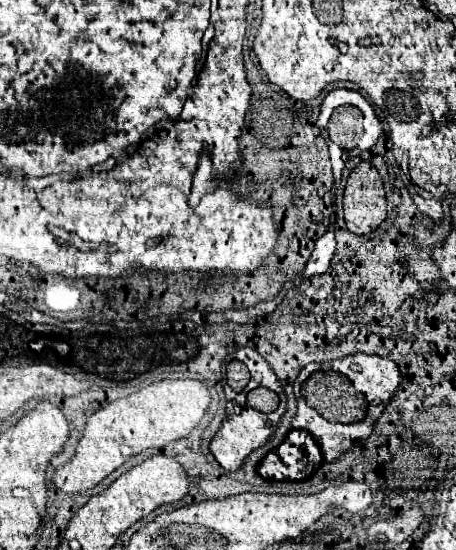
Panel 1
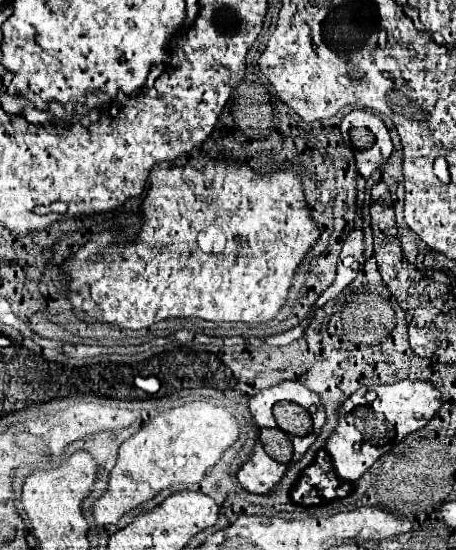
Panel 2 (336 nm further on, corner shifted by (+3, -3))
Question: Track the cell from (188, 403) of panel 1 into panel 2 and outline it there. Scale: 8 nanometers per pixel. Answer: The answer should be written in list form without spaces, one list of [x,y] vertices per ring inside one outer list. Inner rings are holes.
[[[192,401],[160,413],[120,445],[118,461],[110,473],[108,491],[94,503],[96,523],[114,525],[122,515],[144,505],[162,489],[176,483],[200,483],[206,477],[206,471],[214,467],[226,449],[238,441],[238,435],[240,425],[236,417],[230,411],[206,401]]]

